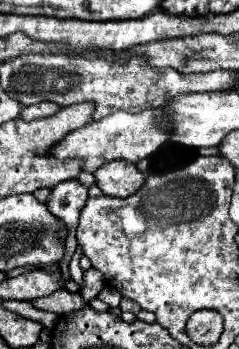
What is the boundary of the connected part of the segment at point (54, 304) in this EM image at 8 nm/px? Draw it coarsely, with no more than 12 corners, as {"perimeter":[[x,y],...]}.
{"perimeter":[[57,290],[31,302],[35,308],[65,316],[83,308],[81,294]]}

